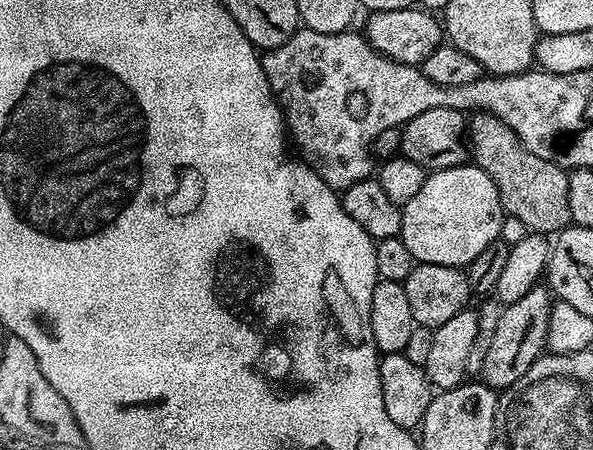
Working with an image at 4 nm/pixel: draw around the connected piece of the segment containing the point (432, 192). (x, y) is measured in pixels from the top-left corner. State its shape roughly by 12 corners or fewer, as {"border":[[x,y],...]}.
{"border":[[434,170],[401,208],[415,262],[471,265],[500,240],[493,179]]}

